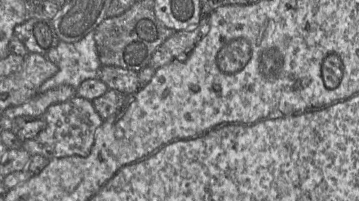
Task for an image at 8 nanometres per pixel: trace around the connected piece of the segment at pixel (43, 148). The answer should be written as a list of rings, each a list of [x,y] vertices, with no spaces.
[[[78,95],[50,105],[39,118],[44,119],[45,128],[36,137],[23,141],[21,148],[30,155],[42,155],[49,160],[71,155],[87,156],[94,144],[97,130],[104,121],[93,102]]]

